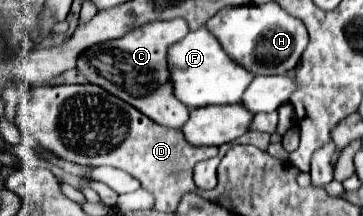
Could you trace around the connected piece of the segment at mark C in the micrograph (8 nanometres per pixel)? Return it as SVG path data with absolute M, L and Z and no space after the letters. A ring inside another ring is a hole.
M183 19L153 21L147 25L135 27L133 31L129 31L119 39L103 41L85 49L77 57L77 71L89 83L99 85L111 95L131 103L155 123L163 127L179 129L189 115L189 107L183 103L177 103L175 95L171 95L171 81L169 81L165 55L167 55L167 47L183 39L187 33L189 33L189 27Z

